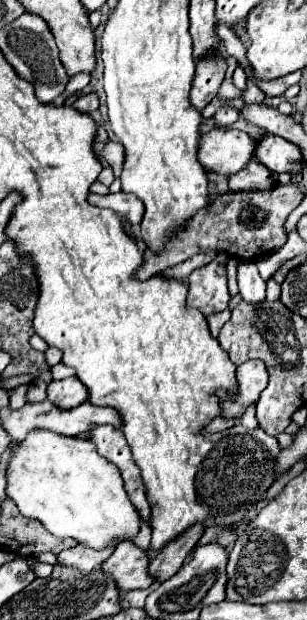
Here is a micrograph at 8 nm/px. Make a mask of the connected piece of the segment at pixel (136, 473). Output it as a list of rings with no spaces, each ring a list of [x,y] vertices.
[[[98,425],[90,431],[90,439],[96,443],[98,453],[120,469],[122,479],[124,479],[124,489],[126,489],[132,505],[136,507],[138,515],[144,521],[150,521],[152,509],[148,505],[148,497],[146,497],[146,489],[144,489],[144,483],[140,477],[140,469],[132,459],[132,453],[128,449],[124,433],[120,433],[118,429],[114,429],[110,425]]]

